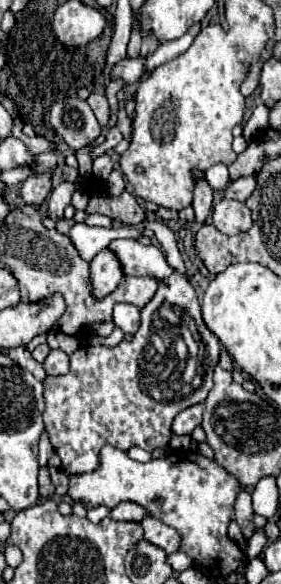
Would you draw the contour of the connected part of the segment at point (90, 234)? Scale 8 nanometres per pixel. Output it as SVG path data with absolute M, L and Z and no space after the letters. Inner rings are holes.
M75 223L69 231L69 237L83 261L91 261L99 251L103 251L111 239L117 237L129 237L129 239L141 239L143 229L139 227L117 227L117 229L103 229L103 227L87 227L85 223Z

